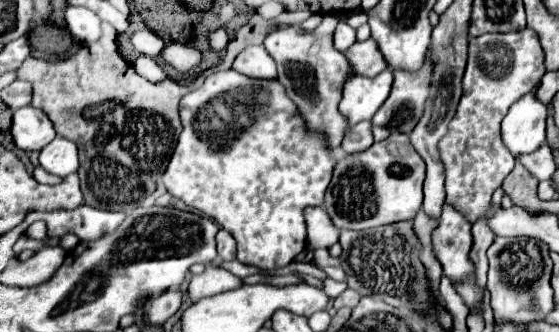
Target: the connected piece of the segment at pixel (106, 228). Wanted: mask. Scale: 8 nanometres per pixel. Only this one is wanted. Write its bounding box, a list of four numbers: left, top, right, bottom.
[40,205,126,241]

